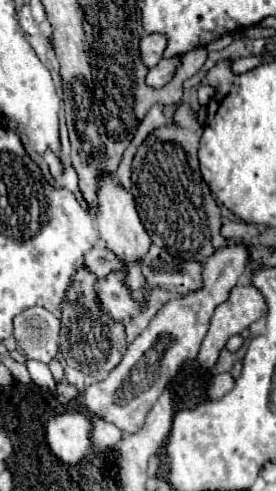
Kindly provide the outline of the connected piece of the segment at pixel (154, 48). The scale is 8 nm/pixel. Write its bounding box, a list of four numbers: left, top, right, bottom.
[139,33,167,69]

